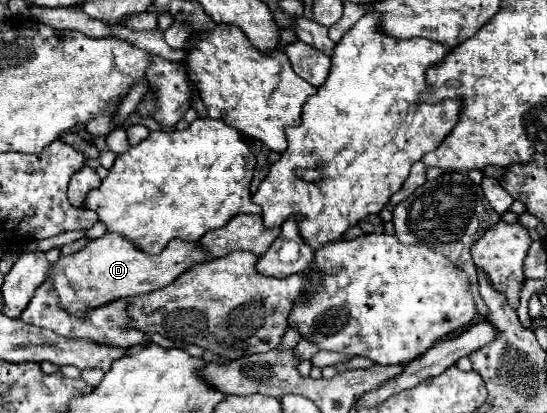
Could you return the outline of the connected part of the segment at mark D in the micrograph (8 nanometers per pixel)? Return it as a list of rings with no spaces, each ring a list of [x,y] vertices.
[[[107,232],[105,236],[91,240],[83,250],[73,256],[59,258],[49,278],[59,294],[59,304],[67,312],[75,316],[83,316],[89,308],[97,308],[107,304],[109,300],[117,298],[131,298],[139,294],[147,294],[159,288],[169,286],[177,280],[185,270],[201,264],[209,258],[199,242],[185,242],[185,240],[171,240],[161,254],[147,254],[141,252],[137,246],[129,244],[129,240],[117,232]]]

